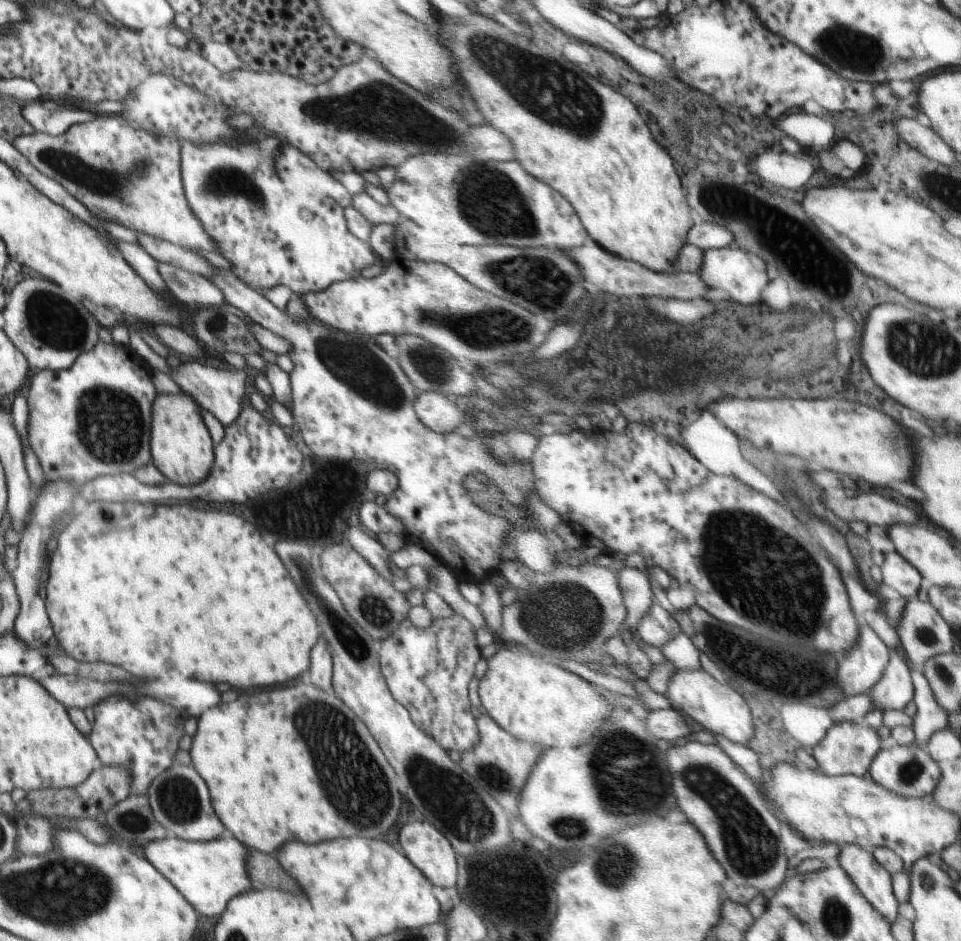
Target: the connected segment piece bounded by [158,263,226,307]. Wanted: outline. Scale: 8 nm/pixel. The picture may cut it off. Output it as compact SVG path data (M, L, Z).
M158 263L158 270L177 301L195 307L226 304L222 290L207 278L164 263Z

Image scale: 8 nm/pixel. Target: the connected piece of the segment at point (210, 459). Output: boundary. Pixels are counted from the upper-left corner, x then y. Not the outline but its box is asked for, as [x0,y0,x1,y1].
[151,393,214,485]

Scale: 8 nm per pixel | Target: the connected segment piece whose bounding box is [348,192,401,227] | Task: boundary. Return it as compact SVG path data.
M366 192L349 196L348 203L358 210L371 225L387 223L399 227L401 213L393 205L378 204Z

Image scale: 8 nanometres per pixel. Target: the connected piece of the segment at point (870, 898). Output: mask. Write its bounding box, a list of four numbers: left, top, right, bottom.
[840,843,900,924]

